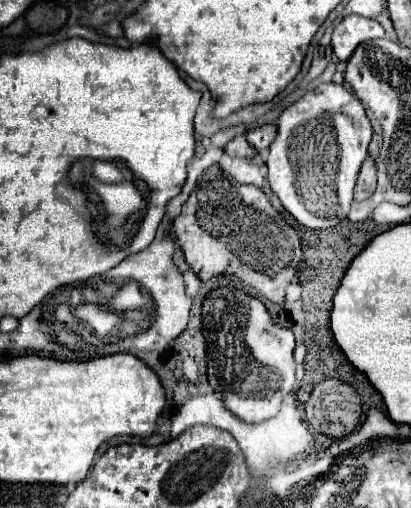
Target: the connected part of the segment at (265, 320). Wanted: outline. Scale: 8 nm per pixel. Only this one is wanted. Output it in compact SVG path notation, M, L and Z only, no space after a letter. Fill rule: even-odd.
M228 286L212 292L202 306L202 324L208 344L208 380L224 394L226 408L246 422L262 422L278 412L278 406L294 386L294 336L276 326L266 306Z

